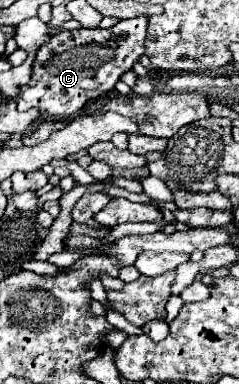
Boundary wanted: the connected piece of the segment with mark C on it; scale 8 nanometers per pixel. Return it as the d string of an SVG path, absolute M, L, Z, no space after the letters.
M136 16L136 18L130 18L130 20L120 20L116 26L108 28L108 30L104 30L104 28L94 28L94 30L78 28L78 30L60 30L60 32L52 34L50 40L44 46L40 46L40 50L34 58L30 82L20 86L20 92L18 92L18 98L16 98L18 110L24 112L24 110L30 110L30 108L38 108L46 116L70 118L70 116L76 116L88 100L98 98L108 90L114 90L120 76L124 72L132 70L132 66L146 52L144 50L146 22L148 22L148 18Z

